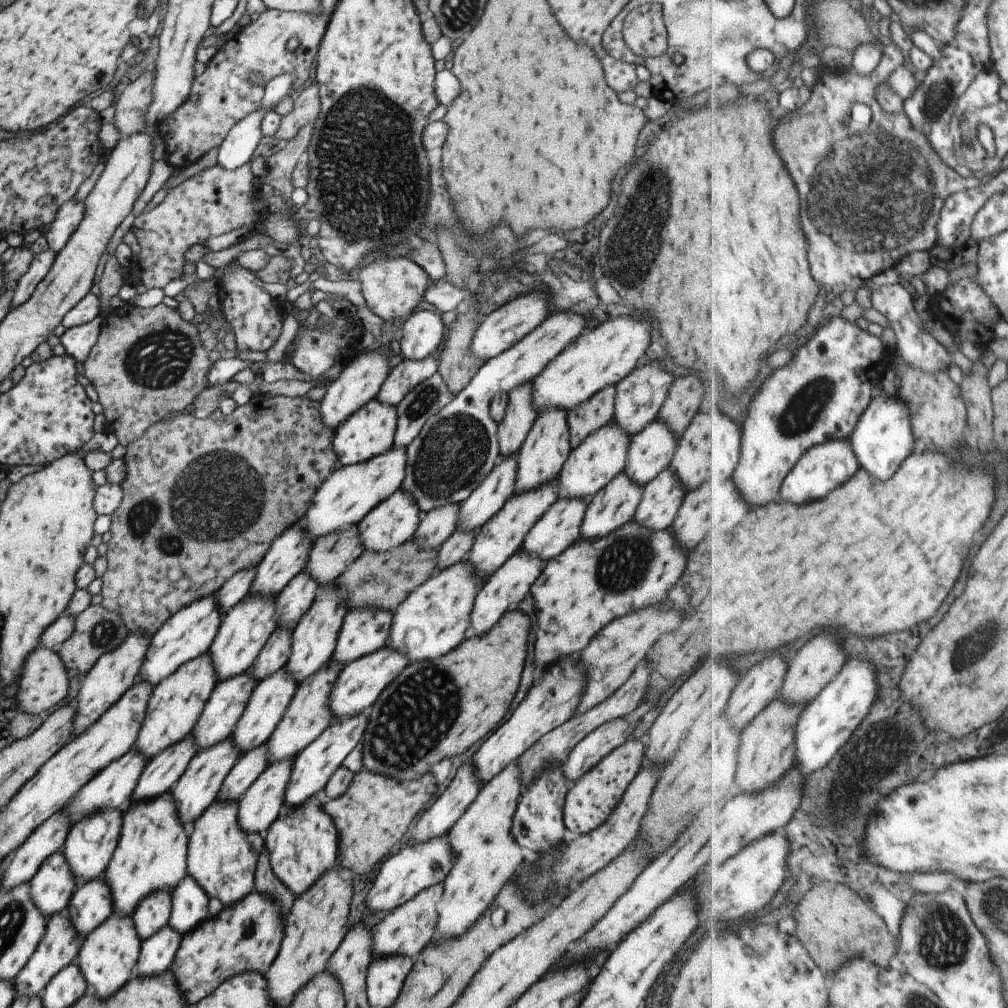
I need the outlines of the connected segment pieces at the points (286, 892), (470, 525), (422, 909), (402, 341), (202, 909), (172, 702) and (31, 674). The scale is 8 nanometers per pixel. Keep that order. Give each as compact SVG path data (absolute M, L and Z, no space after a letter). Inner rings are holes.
M265 846L259 852L255 868L253 890L267 895L276 903L280 904L282 910L282 918L285 918L290 909L291 903L295 896L292 892L275 876L268 861L268 852Z
M517 452L497 458L479 486L459 503L455 531L479 530L514 492Z
M442 883L428 886L420 890L413 898L390 910L387 916L372 928L372 954L375 956L399 954L408 957L415 954L414 959L417 952L435 936L434 927L438 917L436 904L442 896L442 890Z
M416 311L400 322L401 337L396 338L395 352L403 359L422 359L435 353L439 340L444 336L438 312Z
M185 875L170 892L168 924L180 936L203 922L207 914L207 896L193 878Z
M207 652L188 660L168 674L153 687L146 714L132 747L148 760L161 749L167 748L167 745L171 746L175 741L189 735L217 682L218 676Z
M37 646L33 652L25 658L21 676L19 676L19 692L17 692L17 702L20 712L27 712L28 715L37 715L39 712L51 710L55 704L59 704L67 694L67 681L69 673L59 660L56 651L47 650Z

